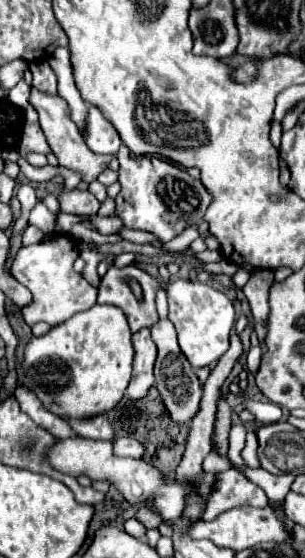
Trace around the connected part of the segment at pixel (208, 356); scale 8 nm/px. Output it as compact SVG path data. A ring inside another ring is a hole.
M173 281L167 285L167 301L169 301L169 321L177 329L177 339L183 355L189 363L199 369L205 365L215 365L217 359L229 349L229 333L235 323L235 311L231 299L201 281Z

